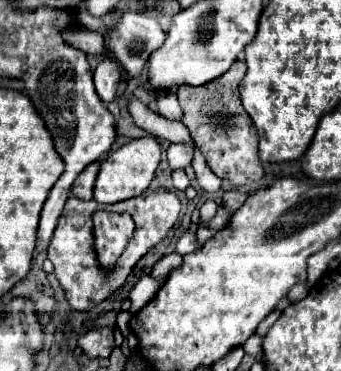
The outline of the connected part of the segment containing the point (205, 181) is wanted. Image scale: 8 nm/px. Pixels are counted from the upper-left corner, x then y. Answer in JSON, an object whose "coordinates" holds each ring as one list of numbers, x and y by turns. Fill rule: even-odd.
{"coordinates":[[193,146,193,162,191,162,191,166,193,166,193,170,195,170,195,174,197,174,197,182,199,182,199,186,205,190,205,192,217,192,219,188,221,188,221,180,207,168,207,164,205,164,205,160,203,160,203,154]]}

